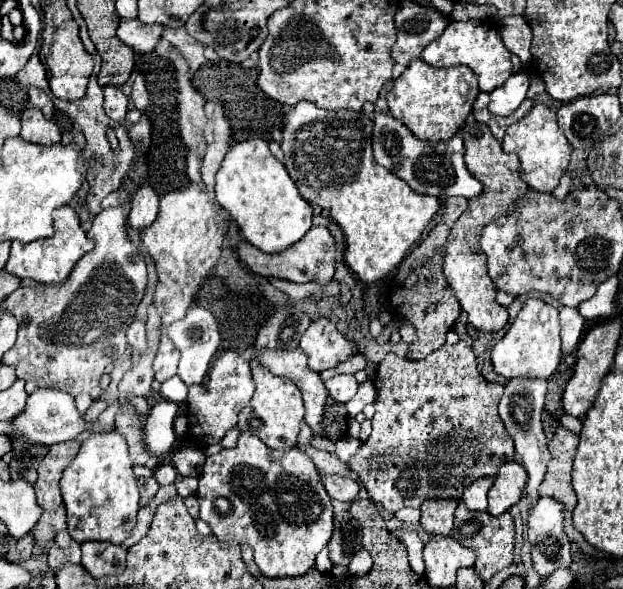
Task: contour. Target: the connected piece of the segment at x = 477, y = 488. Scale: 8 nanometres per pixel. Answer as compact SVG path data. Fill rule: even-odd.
M481 477L477 481L473 481L473 485L469 485L463 491L461 501L471 509L471 511L485 511L487 509L487 491L493 485L493 477Z

